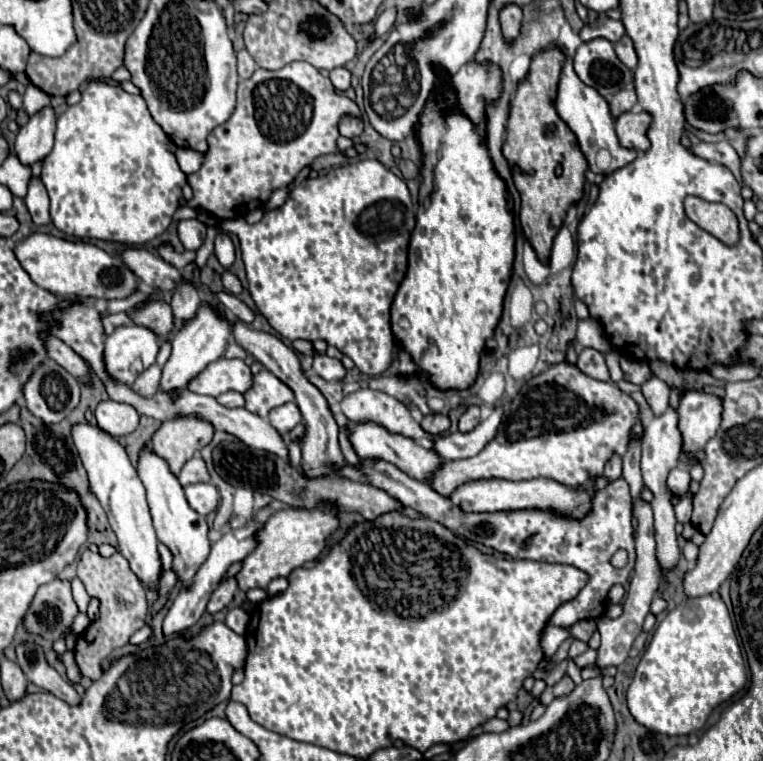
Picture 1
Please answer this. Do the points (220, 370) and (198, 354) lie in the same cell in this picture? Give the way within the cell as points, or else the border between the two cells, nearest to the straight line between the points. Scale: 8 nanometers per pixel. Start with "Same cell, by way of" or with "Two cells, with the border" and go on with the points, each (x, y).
Two cells, with the border (188, 390), (188, 386), (210, 364), (221, 360), (221, 357), (224, 356)

